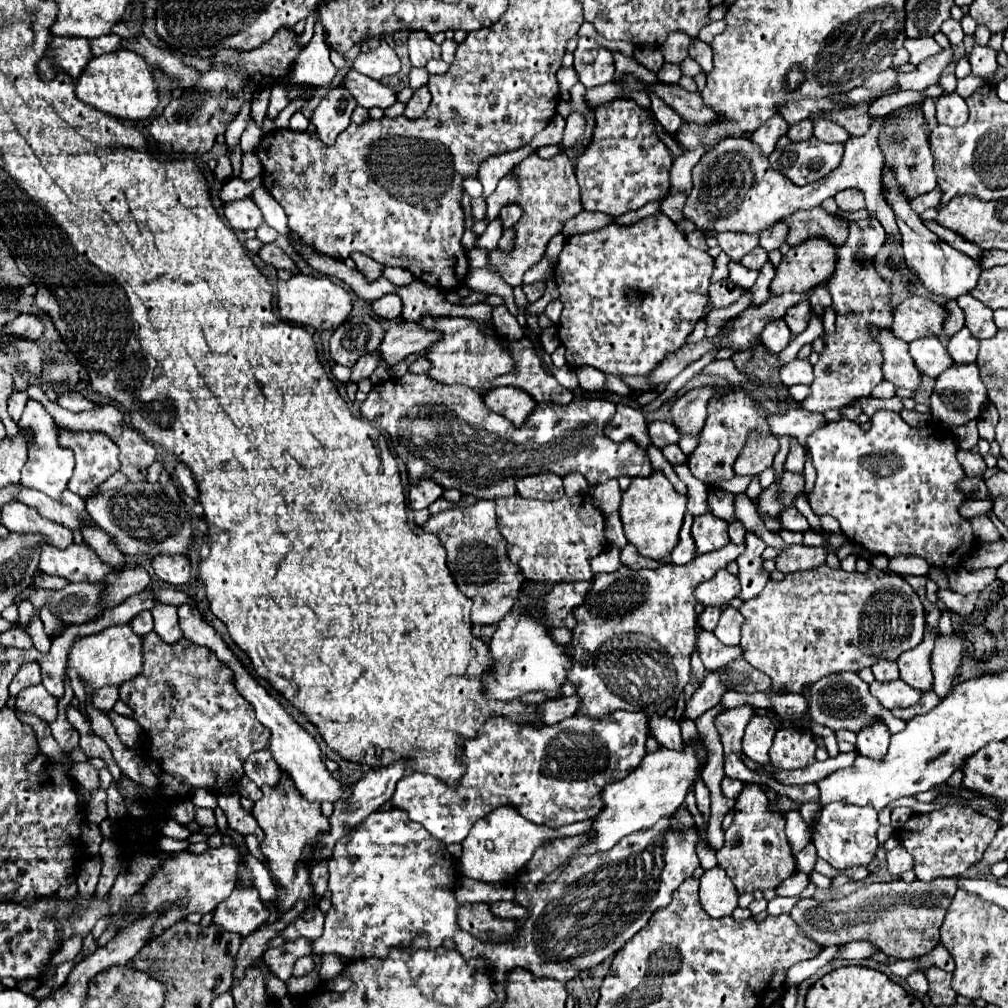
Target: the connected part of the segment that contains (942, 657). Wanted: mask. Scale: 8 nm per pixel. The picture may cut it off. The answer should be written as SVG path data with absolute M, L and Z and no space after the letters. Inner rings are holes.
M956 634L948 638L944 636L936 638L936 646L930 660L934 674L932 690L942 698L952 690L956 668L960 666L960 656L962 656L962 642Z

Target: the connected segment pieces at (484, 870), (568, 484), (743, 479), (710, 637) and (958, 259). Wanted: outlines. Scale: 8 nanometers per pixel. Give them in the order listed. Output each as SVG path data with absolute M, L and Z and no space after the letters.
M498 806L494 808L490 814L486 814L484 818L480 818L468 838L464 838L462 842L462 872L468 878L474 880L482 880L482 882L502 882L508 880L510 876L514 876L534 854L534 850L538 846L542 846L544 842L552 840L552 838L564 838L564 836L576 836L582 834L582 830L588 828L588 820L586 822L578 822L578 824L570 824L570 826L562 826L556 830L548 830L544 826L536 826L532 822L528 822L526 818L522 818L522 814L512 808L512 806Z
M568 474L562 480L564 480L564 492L566 492L566 496L584 494L588 490L588 482L586 482L586 478L582 474Z
M736 476L728 482L720 482L720 488L726 492L732 492L732 494L740 494L748 488L748 484L750 484L750 476Z
M700 632L698 634L698 650L700 650L702 662L708 672L714 672L714 670L744 656L744 648L740 644L736 644L736 646L722 644L714 636L714 632Z
M884 170L884 196L888 198L888 202L892 202L894 214L896 214L896 224L900 226L900 236L902 236L902 250L904 250L904 260L906 266L916 274L916 278L932 292L938 296L948 296L948 298L956 298L962 294L968 294L972 288L976 288L980 274L982 274L982 264L978 260L972 260L970 256L966 256L964 252L952 248L950 244L942 242L934 232L930 232L924 224L922 218L908 206L908 198L904 198L904 194L900 194L900 190L896 190L894 178L890 172Z

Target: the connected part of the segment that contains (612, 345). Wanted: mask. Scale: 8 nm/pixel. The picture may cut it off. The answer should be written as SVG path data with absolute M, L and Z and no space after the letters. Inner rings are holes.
M662 212L630 226L610 224L594 232L574 234L566 240L554 266L554 278L564 304L558 322L558 336L566 346L566 362L570 366L592 366L616 376L648 374L648 370L652 370L668 350L676 350L684 344L684 338L702 318L708 304L708 278L712 276L712 270L714 258L704 250L692 248L684 240L684 234L678 232L674 222ZM626 286L636 286L646 296L636 304L628 304L624 298Z

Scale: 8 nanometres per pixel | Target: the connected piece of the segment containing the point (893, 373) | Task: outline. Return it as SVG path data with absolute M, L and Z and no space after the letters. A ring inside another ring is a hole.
M870 326L870 334L882 350L884 380L892 382L896 388L916 390L920 386L920 372L916 370L916 366L908 354L908 344L900 342L886 328Z

